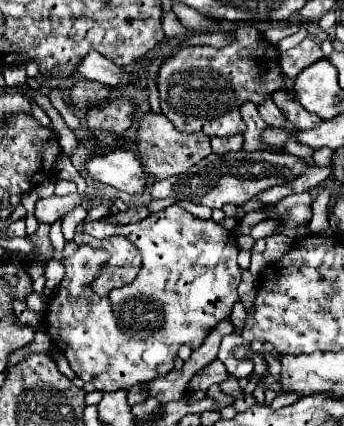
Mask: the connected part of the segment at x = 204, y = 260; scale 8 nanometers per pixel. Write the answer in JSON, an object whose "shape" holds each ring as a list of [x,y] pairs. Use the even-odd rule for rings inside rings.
{"shape":[[[172,205],[132,225],[108,225],[104,221],[92,221],[84,225],[84,233],[90,237],[124,235],[136,243],[142,253],[142,269],[136,281],[114,289],[108,297],[100,297],[90,285],[92,277],[96,277],[98,265],[104,261],[104,253],[86,249],[86,245],[82,245],[72,257],[62,259],[66,275],[58,291],[50,297],[44,313],[46,331],[68,359],[72,371],[82,381],[94,383],[98,391],[130,389],[136,383],[164,377],[174,369],[174,359],[178,357],[180,347],[188,345],[192,351],[196,351],[216,323],[230,315],[234,303],[238,301],[236,287],[240,283],[242,269],[236,263],[236,237],[212,219],[198,219],[192,213]]]}

